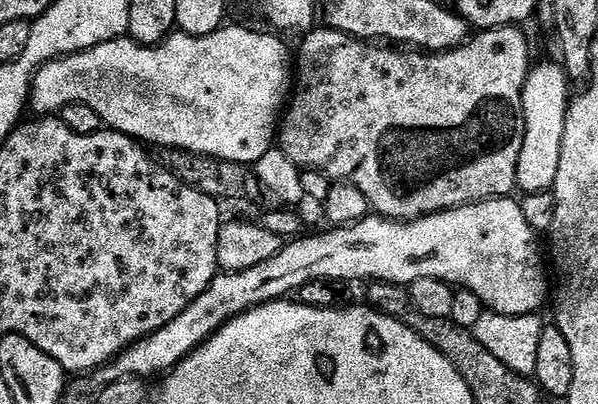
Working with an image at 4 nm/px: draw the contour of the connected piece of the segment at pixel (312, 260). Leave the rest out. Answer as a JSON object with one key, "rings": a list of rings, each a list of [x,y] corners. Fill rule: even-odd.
{"rings":[[[513,196],[508,197],[492,197],[489,201],[474,201],[471,205],[461,205],[455,209],[445,209],[439,213],[430,213],[427,217],[418,217],[414,221],[393,221],[391,217],[379,217],[377,215],[367,215],[352,222],[350,225],[341,227],[327,228],[327,233],[314,233],[311,237],[305,235],[295,236],[293,239],[287,240],[283,244],[280,251],[276,251],[276,255],[272,255],[272,259],[264,259],[264,263],[256,263],[256,267],[248,267],[248,271],[240,271],[239,273],[224,273],[219,271],[212,279],[212,283],[208,283],[208,287],[196,299],[192,299],[192,303],[188,303],[188,307],[184,307],[184,311],[180,311],[180,315],[176,315],[176,319],[172,319],[170,323],[164,323],[164,327],[160,327],[156,331],[152,331],[144,339],[140,339],[136,343],[132,343],[123,353],[119,353],[109,365],[102,366],[97,370],[96,378],[102,387],[113,386],[116,381],[125,381],[127,379],[147,379],[146,377],[154,377],[165,375],[181,363],[189,353],[193,353],[195,349],[199,349],[201,345],[211,337],[215,331],[221,329],[223,325],[227,325],[234,317],[238,317],[241,313],[247,313],[250,309],[268,303],[269,301],[281,301],[289,298],[291,295],[297,294],[299,289],[303,289],[308,283],[313,281],[333,281],[335,283],[343,283],[342,281],[366,281],[365,283],[373,283],[375,281],[387,281],[393,285],[401,285],[409,287],[416,279],[440,279],[446,281],[451,287],[461,287],[472,291],[477,295],[483,303],[483,306],[491,313],[499,313],[500,315],[528,315],[529,313],[537,314],[538,308],[542,304],[547,304],[548,293],[546,297],[546,273],[548,277],[548,265],[544,260],[544,249],[538,246],[540,241],[539,234],[535,233],[534,228],[528,223],[528,219],[524,219],[524,211],[521,204],[515,200]]]}

